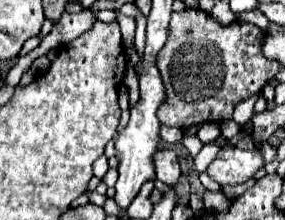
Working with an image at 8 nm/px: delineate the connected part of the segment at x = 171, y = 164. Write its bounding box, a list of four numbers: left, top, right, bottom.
[153,149,181,183]

